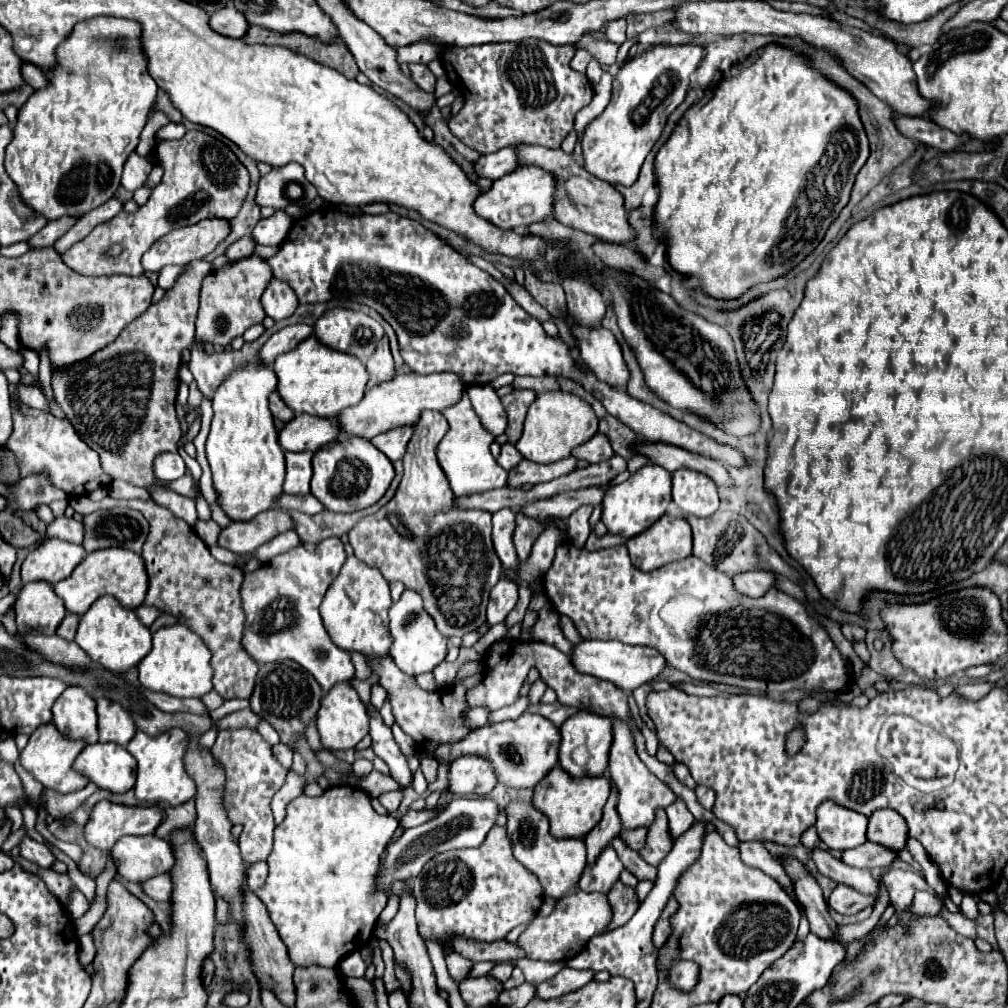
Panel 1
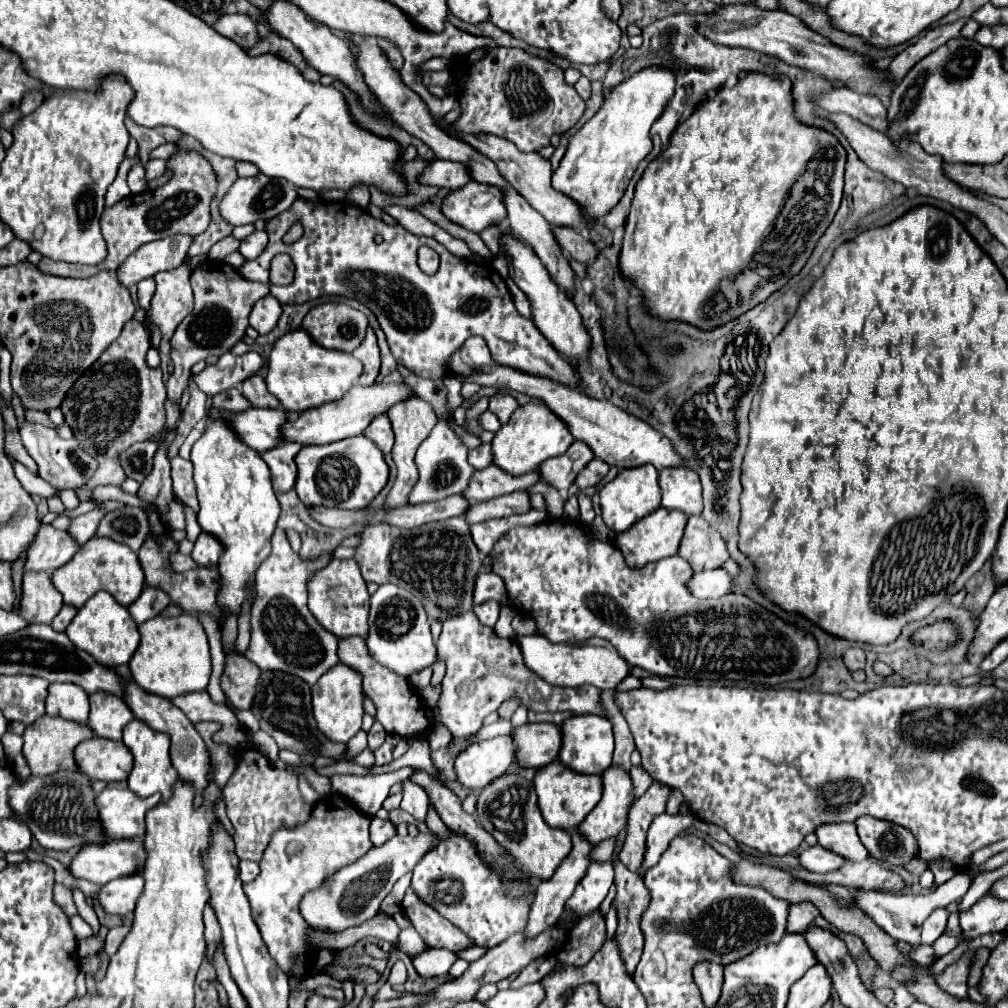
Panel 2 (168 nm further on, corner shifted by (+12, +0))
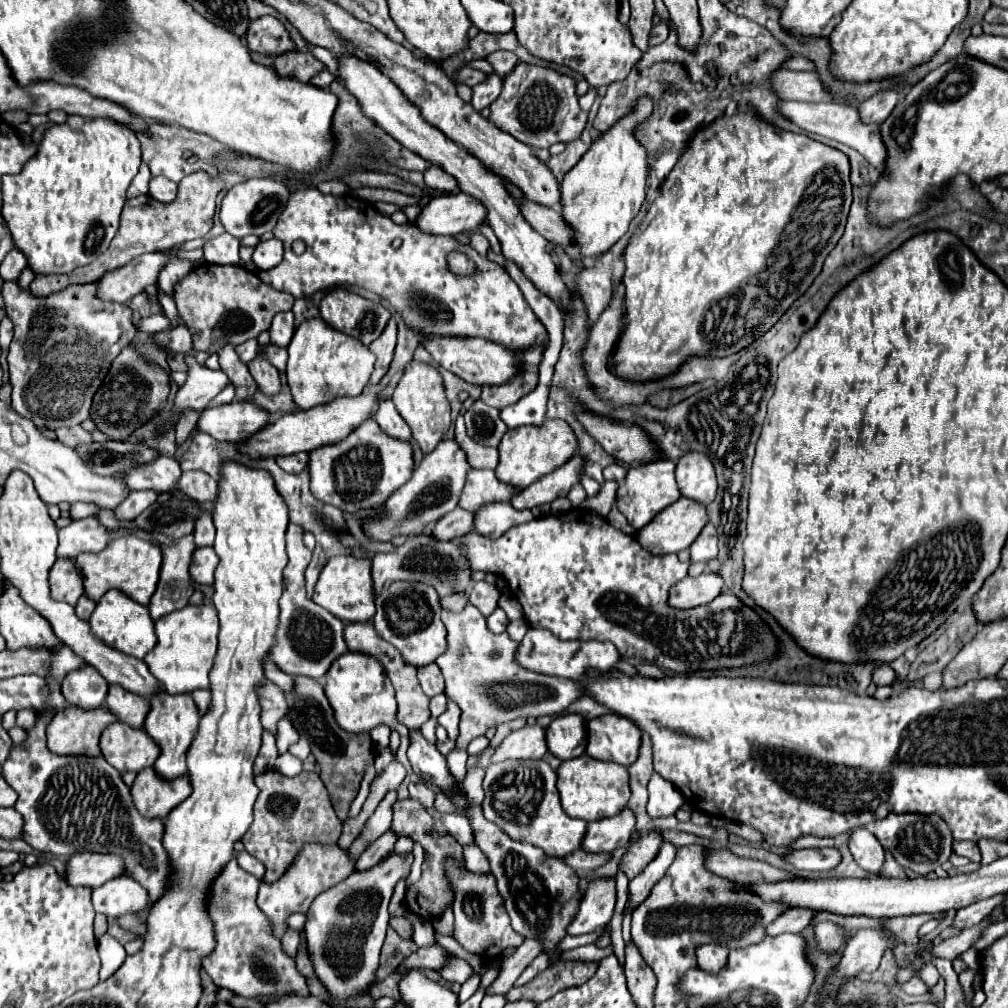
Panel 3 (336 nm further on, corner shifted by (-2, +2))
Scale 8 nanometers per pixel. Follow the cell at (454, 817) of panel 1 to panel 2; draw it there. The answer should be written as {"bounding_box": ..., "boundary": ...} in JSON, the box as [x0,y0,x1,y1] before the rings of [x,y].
{"bounding_box":[302,834,438,932],"boundary":[[[418,834],[414,838],[394,836],[386,844],[370,848],[366,856],[362,856],[358,862],[342,868],[338,874],[330,876],[330,880],[326,880],[322,888],[310,890],[302,898],[302,918],[310,928],[324,932],[342,932],[346,928],[360,926],[362,922],[370,920],[374,914],[378,914],[382,900],[388,896],[398,878],[412,870],[418,860],[432,848],[432,838],[438,840],[438,836],[434,834]]]}

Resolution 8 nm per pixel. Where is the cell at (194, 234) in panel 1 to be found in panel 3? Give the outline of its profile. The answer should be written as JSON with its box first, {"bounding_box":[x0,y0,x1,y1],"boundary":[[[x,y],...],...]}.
{"bounding_box":[98,252,178,302],"boundary":[[[148,252],[136,256],[126,266],[104,274],[98,282],[100,298],[108,302],[128,302],[132,296],[140,294],[148,284],[156,284],[160,270],[170,262],[178,260],[174,252]]]}

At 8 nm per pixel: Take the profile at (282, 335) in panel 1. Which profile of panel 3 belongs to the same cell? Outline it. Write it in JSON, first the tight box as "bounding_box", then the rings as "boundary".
{"bounding_box":[172,356,230,424],"boundary":[[[186,356],[186,362],[190,370],[188,370],[188,380],[176,394],[176,406],[174,406],[174,418],[172,418],[174,424],[182,410],[186,408],[192,408],[196,412],[204,410],[204,406],[230,384],[228,376],[222,370],[210,370],[210,368],[198,366],[192,356]]]}

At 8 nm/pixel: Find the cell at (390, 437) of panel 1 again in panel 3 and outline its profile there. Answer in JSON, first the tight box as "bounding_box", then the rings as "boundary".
{"bounding_box":[374,400,412,442],"boundary":[[[380,400],[374,418],[380,424],[382,432],[386,432],[388,436],[398,438],[398,440],[404,440],[404,442],[408,442],[412,438],[408,424],[402,420],[402,416],[394,408],[394,402],[392,400]]]}

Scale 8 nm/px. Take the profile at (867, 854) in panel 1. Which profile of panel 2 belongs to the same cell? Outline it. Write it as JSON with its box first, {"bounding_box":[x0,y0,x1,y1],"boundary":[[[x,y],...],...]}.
{"bounding_box":[798,844,844,872],"boundary":[[[820,844],[800,852],[798,860],[800,860],[800,866],[808,872],[832,872],[840,868],[840,864],[844,864],[844,858],[840,858],[834,852],[828,852]]]}

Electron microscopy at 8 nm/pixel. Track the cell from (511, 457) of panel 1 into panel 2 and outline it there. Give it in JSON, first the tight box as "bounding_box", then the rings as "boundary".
{"bounding_box":[468,444,492,470],"boundary":[[[480,444],[478,448],[474,448],[474,450],[468,452],[468,460],[470,460],[470,464],[472,464],[476,470],[482,470],[482,468],[490,466],[490,464],[492,464],[490,456],[492,456],[490,444]]]}

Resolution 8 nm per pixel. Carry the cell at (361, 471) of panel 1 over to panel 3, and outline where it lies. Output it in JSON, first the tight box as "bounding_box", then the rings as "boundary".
{"bounding_box":[310,418,412,514],"boundary":[[[370,418],[342,442],[320,446],[310,452],[310,490],[320,502],[356,514],[360,508],[384,504],[404,482],[408,482],[412,466],[410,444],[386,436],[376,420]]]}

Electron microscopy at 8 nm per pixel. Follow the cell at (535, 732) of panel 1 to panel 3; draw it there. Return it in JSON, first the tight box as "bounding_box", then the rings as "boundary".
{"bounding_box":[546,714,586,760],"boundary":[[[580,714],[554,718],[546,728],[546,744],[548,750],[560,760],[582,756],[586,748],[586,720]]]}

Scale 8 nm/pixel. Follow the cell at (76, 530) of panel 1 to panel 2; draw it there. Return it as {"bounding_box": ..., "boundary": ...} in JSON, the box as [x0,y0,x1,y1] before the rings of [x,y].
{"bounding_box":[70,506,106,546],"boundary":[[[96,506],[94,510],[90,510],[90,512],[86,512],[86,514],[78,516],[78,518],[72,518],[70,534],[74,536],[74,540],[76,540],[80,546],[84,546],[84,544],[96,534],[98,524],[100,524],[100,520],[102,520],[104,514],[106,514],[106,510],[102,510],[102,508]]]}

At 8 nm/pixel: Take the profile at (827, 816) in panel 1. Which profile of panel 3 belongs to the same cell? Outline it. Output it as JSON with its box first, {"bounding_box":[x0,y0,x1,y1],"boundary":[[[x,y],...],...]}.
{"bounding_box":[848,828,884,874],"boundary":[[[856,828],[850,832],[848,850],[860,868],[870,874],[878,874],[884,862],[884,848],[868,828]]]}

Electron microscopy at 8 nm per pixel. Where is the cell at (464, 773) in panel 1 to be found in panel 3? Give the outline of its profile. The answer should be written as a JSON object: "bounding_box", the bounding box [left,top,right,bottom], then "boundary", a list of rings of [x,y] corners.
{"bounding_box":[490,724,546,762],"boundary":[[[538,724],[534,726],[524,726],[512,734],[508,734],[502,744],[494,750],[490,762],[504,762],[510,758],[518,758],[518,760],[540,760],[546,754],[546,740],[544,740],[544,728],[540,728]]]}

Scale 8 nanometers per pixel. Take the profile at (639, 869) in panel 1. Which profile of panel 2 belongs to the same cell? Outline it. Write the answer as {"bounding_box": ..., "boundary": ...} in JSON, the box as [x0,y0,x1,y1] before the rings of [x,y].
{"bounding_box":[614,862,650,976],"boundary":[[[622,862],[614,864],[614,872],[616,872],[614,908],[618,912],[616,942],[618,942],[618,950],[622,952],[626,972],[630,972],[632,976],[644,948],[640,916],[646,910],[646,904],[650,902],[650,894],[644,886],[642,876],[638,876],[638,872],[628,872]]]}

